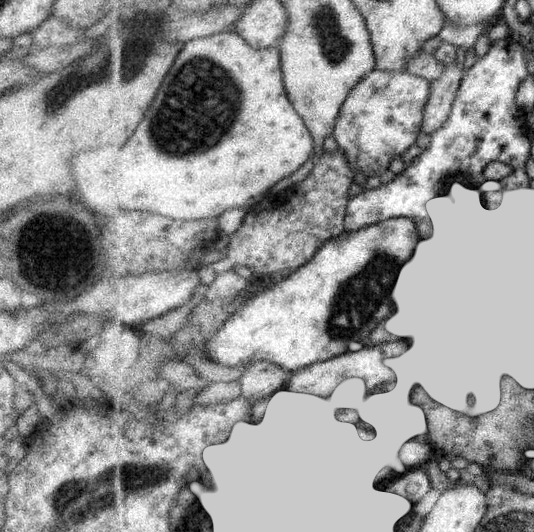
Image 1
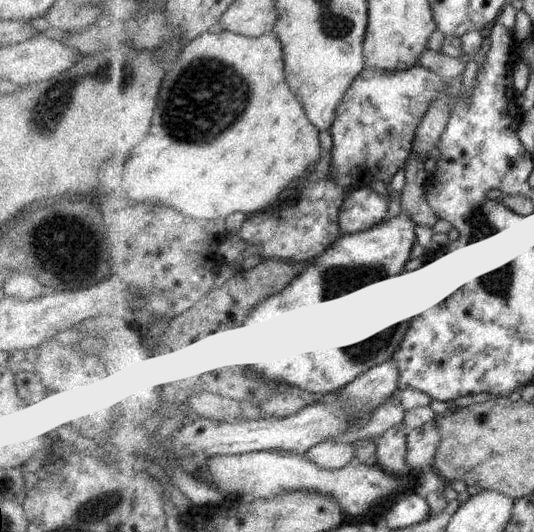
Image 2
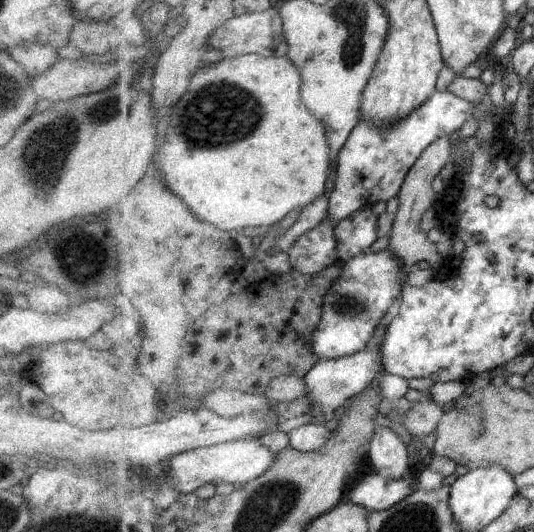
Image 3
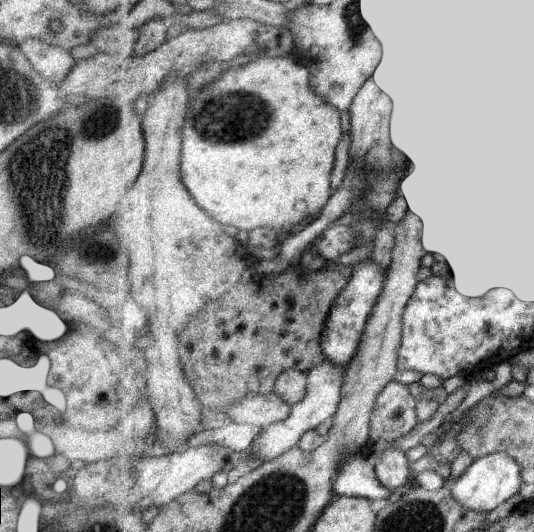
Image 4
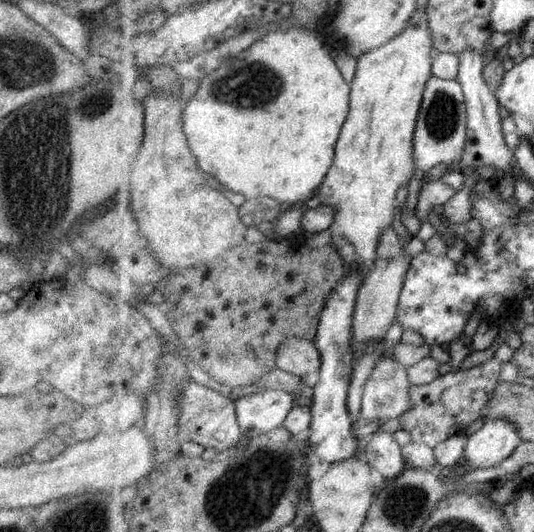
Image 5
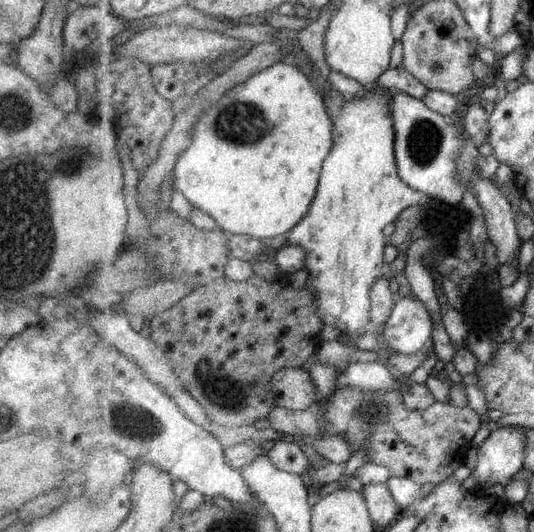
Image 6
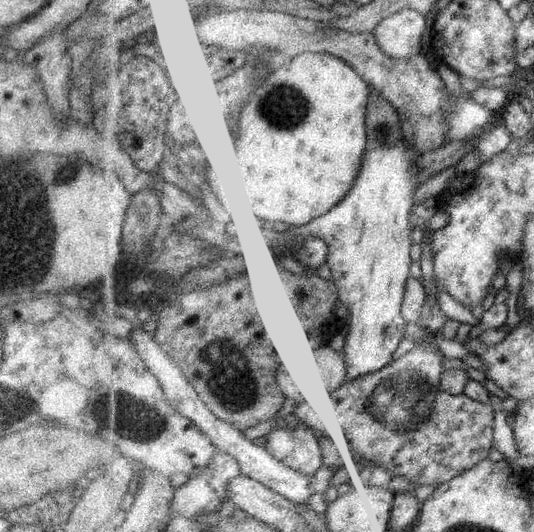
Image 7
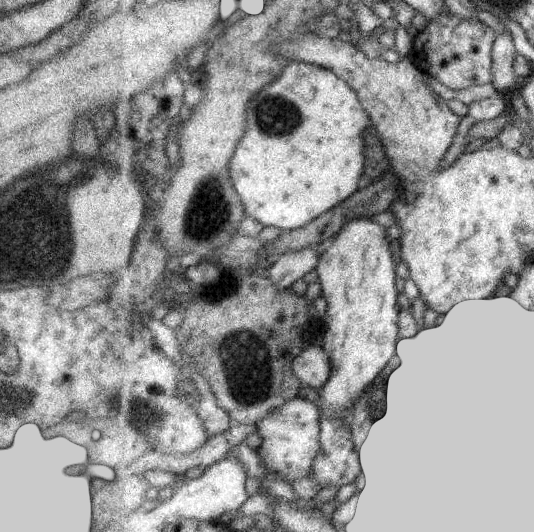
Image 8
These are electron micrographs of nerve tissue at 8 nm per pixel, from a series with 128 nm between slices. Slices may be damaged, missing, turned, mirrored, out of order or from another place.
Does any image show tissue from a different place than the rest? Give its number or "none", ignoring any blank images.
none

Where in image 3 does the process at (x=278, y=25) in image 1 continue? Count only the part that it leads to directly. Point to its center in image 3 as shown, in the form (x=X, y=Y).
(x=263, y=33)

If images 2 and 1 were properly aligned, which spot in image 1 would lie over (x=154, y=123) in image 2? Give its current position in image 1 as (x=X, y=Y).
(x=152, y=129)

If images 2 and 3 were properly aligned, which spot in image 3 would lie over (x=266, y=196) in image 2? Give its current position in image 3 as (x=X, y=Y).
(x=272, y=211)

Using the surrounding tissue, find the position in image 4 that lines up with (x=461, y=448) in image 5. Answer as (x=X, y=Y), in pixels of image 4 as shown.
(x=468, y=473)

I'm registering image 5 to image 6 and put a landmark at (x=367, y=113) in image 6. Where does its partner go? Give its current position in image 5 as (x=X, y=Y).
(x=388, y=78)

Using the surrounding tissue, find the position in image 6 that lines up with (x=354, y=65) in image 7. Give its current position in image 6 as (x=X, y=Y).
(x=317, y=81)

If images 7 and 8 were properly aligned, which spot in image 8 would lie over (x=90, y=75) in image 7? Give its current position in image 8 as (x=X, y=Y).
(x=100, y=71)

